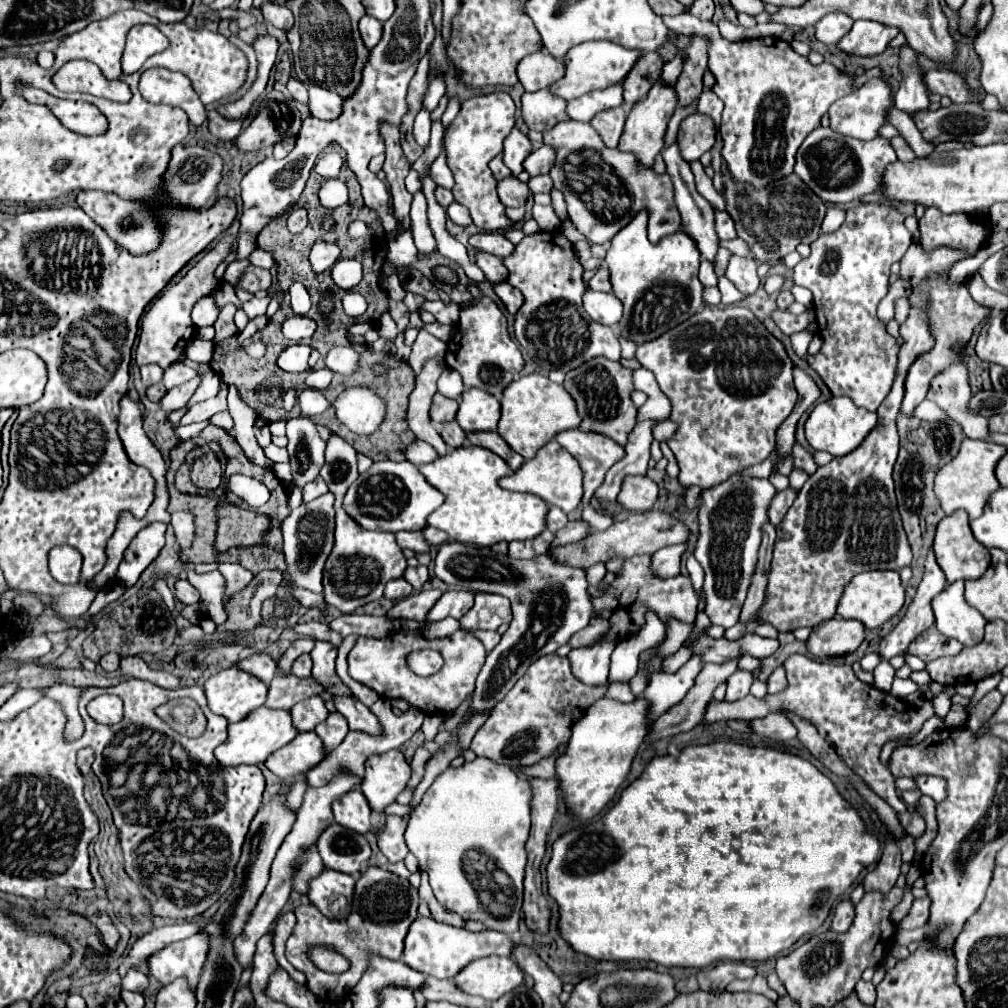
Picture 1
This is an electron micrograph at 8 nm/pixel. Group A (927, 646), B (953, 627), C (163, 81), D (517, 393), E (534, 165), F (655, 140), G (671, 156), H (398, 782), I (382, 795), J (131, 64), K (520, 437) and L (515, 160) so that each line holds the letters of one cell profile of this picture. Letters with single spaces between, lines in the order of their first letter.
A
B
C
D K
E
F
G
H I
J
L

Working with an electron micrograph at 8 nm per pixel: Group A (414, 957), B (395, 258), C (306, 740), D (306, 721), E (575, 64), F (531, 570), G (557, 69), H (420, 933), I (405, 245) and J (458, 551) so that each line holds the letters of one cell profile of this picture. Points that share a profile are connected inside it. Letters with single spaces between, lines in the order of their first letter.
A H
B I
C
D
E
F J
G

